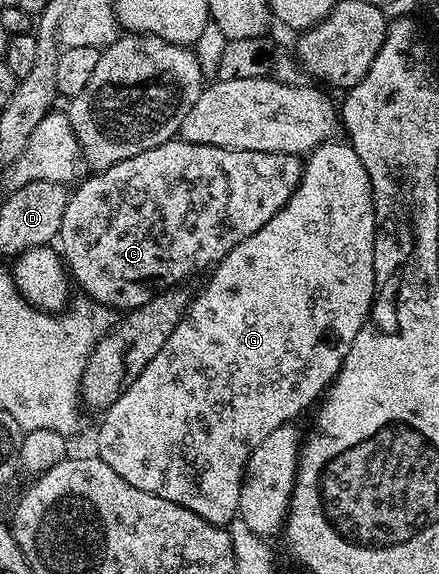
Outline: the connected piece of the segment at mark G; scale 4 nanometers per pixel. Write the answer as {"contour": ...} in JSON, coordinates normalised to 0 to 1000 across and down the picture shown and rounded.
{"contour":[[[759,242],[699,268],[690,289],[692,303],[683,308],[670,340],[661,340],[656,352],[629,369],[615,389],[588,395],[588,402],[579,402],[569,416],[533,430],[533,437],[513,444],[481,470],[485,476],[474,498],[449,517],[444,512],[435,519],[405,570],[396,570],[396,577],[387,577],[387,591],[369,598],[369,611],[360,611],[360,618],[351,618],[342,632],[333,632],[314,660],[296,667],[289,681],[248,713],[235,714],[230,726],[237,728],[219,754],[216,787],[228,801],[260,814],[260,821],[269,821],[269,828],[278,828],[278,834],[287,834],[296,848],[314,848],[314,855],[342,855],[342,862],[387,869],[387,876],[405,876],[490,915],[517,916],[540,899],[547,841],[556,815],[565,810],[565,794],[574,791],[579,779],[588,779],[588,772],[597,772],[597,765],[606,765],[615,751],[633,751],[633,744],[672,735],[681,720],[697,718],[702,711],[708,714],[731,697],[733,686],[765,657],[765,648],[779,639],[784,620],[797,611],[797,598],[806,598],[815,577],[825,577],[847,538],[847,521],[856,514],[856,355],[847,345],[838,300],[834,291],[825,291],[825,277],[815,277],[800,253]]]}

